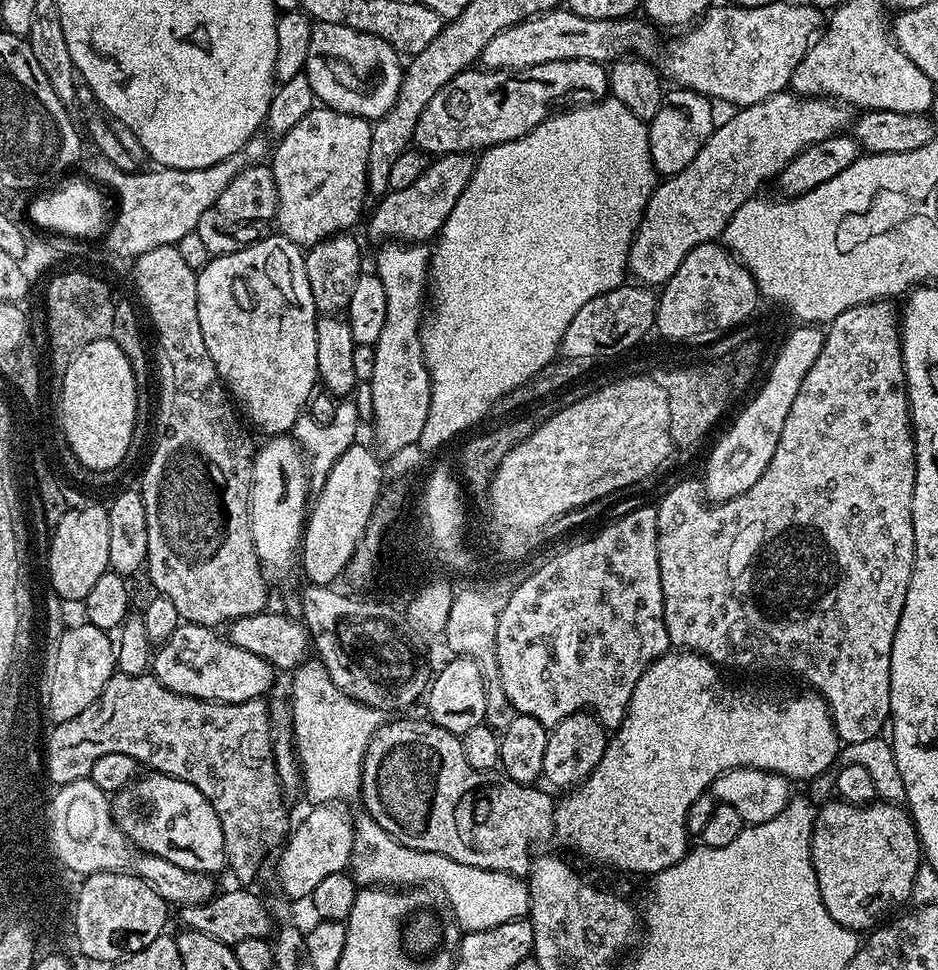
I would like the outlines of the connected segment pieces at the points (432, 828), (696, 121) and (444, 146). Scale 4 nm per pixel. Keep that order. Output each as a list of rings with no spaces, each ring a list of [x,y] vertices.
[[[421,718],[421,720],[392,720],[380,725],[380,729],[376,731],[374,736],[370,738],[370,742],[366,746],[366,754],[362,762],[362,770],[360,771],[360,794],[359,799],[364,800],[363,811],[374,822],[378,822],[378,826],[382,826],[382,830],[386,830],[386,834],[390,834],[402,846],[406,846],[410,850],[422,850],[423,852],[437,852],[446,858],[450,858],[454,862],[462,862],[466,866],[474,866],[482,870],[494,870],[495,872],[505,872],[511,876],[521,878],[527,877],[528,868],[534,859],[534,851],[532,847],[536,843],[544,844],[554,836],[554,817],[556,814],[556,805],[553,797],[548,797],[546,793],[539,792],[539,787],[525,786],[522,784],[505,783],[505,788],[487,772],[475,772],[470,766],[470,762],[466,762],[466,754],[464,753],[464,741],[461,737],[456,736],[453,732],[442,730],[431,720]]]
[[[676,86],[673,89],[673,92],[665,91],[657,114],[652,120],[647,121],[652,166],[664,178],[686,170],[686,166],[694,162],[698,150],[702,150],[714,127],[714,119],[712,120],[714,104],[709,97],[695,92],[693,88]]]
[[[589,60],[542,62],[542,66],[495,70],[473,66],[459,72],[430,98],[426,110],[422,110],[418,118],[418,126],[414,126],[414,144],[433,157],[451,152],[476,154],[493,144],[522,138],[557,112],[597,104],[608,95],[605,65]]]

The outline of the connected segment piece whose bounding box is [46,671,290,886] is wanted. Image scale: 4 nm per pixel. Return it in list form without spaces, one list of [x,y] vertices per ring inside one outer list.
[[[117,671],[110,678],[110,682],[106,682],[106,686],[96,703],[86,706],[86,710],[82,710],[82,714],[78,714],[75,718],[70,718],[70,722],[62,722],[55,725],[47,733],[46,771],[48,770],[48,776],[54,782],[53,785],[69,784],[75,780],[91,777],[92,764],[98,762],[98,758],[102,754],[130,754],[130,758],[134,758],[137,765],[144,766],[144,764],[149,764],[147,767],[153,772],[161,772],[167,776],[173,776],[182,782],[190,782],[190,786],[202,790],[202,794],[206,794],[206,798],[210,802],[210,806],[214,806],[214,814],[218,814],[218,822],[222,822],[222,838],[224,839],[224,854],[227,867],[230,869],[230,872],[232,868],[233,874],[240,879],[237,881],[241,885],[248,886],[251,885],[251,880],[255,878],[256,870],[259,864],[263,862],[264,855],[271,848],[273,850],[279,849],[290,832],[290,823],[288,824],[287,818],[284,817],[283,794],[285,795],[285,793],[282,791],[280,776],[276,773],[276,760],[272,757],[274,724],[270,716],[268,720],[268,708],[264,703],[263,699],[242,702],[241,704],[218,704],[214,700],[199,700],[198,698],[190,698],[186,694],[178,694],[174,690],[162,686],[162,682],[158,682],[156,677],[151,674],[131,676],[130,674],[122,674]]]

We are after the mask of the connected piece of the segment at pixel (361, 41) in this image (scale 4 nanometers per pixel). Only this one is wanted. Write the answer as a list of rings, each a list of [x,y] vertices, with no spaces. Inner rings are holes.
[[[317,23],[312,30],[310,50],[303,76],[310,82],[317,101],[323,107],[369,122],[381,120],[394,106],[404,77],[402,60],[396,49],[374,34],[350,30],[350,26]]]

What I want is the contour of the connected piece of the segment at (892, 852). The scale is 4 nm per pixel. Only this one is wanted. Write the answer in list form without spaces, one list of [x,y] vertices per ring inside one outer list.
[[[832,798],[829,804],[821,803],[816,813],[812,861],[818,890],[826,910],[830,910],[830,918],[852,932],[867,933],[887,921],[895,908],[912,899],[914,878],[922,863],[916,823],[898,804],[848,804]]]

